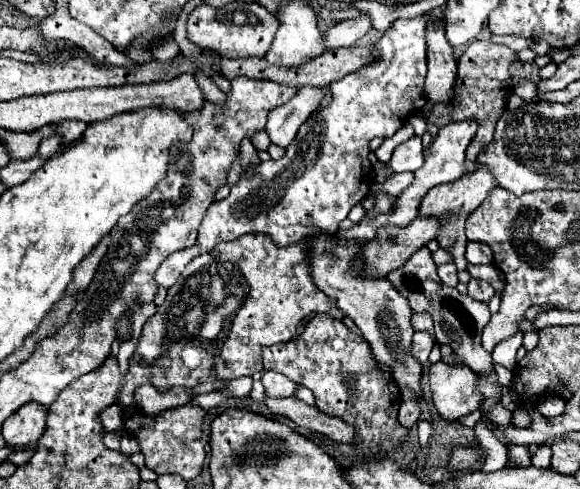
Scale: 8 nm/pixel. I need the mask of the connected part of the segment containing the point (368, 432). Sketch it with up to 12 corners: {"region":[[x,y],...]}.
{"region":[[315,315],[263,347],[263,371],[313,391],[385,455],[401,393],[343,321]]}

